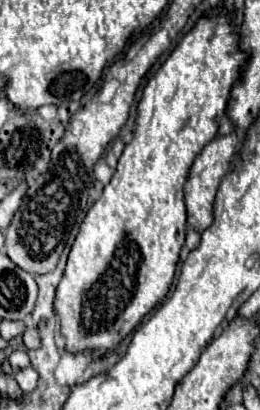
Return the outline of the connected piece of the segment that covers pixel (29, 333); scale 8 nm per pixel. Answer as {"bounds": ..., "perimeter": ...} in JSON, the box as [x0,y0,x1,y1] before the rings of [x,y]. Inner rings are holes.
{"bounds":[22,326,40,348],"perimeter":[[[26,326],[24,332],[22,332],[22,340],[24,340],[24,346],[26,346],[26,348],[38,348],[40,338],[38,338],[36,328],[34,328],[34,326]]]}

